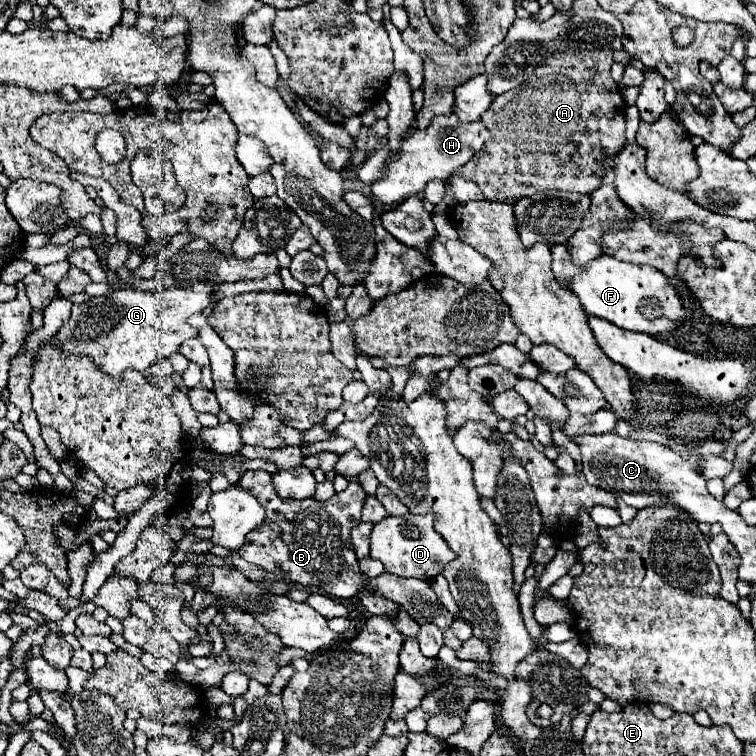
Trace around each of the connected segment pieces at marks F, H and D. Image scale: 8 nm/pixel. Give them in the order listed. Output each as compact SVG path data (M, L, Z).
M554 244L550 250L552 272L556 280L580 298L580 304L588 316L608 320L624 330L646 334L660 334L672 330L684 318L684 306L678 298L678 292L658 270L652 270L650 266L620 262L610 256L600 256L596 262L590 262L584 268L576 266L570 260L570 250L564 244Z
M456 114L450 116L436 116L430 126L420 132L414 130L400 148L398 156L390 156L388 172L382 180L372 186L372 194L384 204L400 204L410 196L420 196L430 180L448 180L458 168L470 162L486 144L490 144L492 134L486 130L482 122L462 122Z
M404 514L404 516L386 516L374 524L370 534L370 556L384 564L384 570L400 578L420 578L432 580L442 568L456 558L448 548L444 538L436 532L436 514Z

